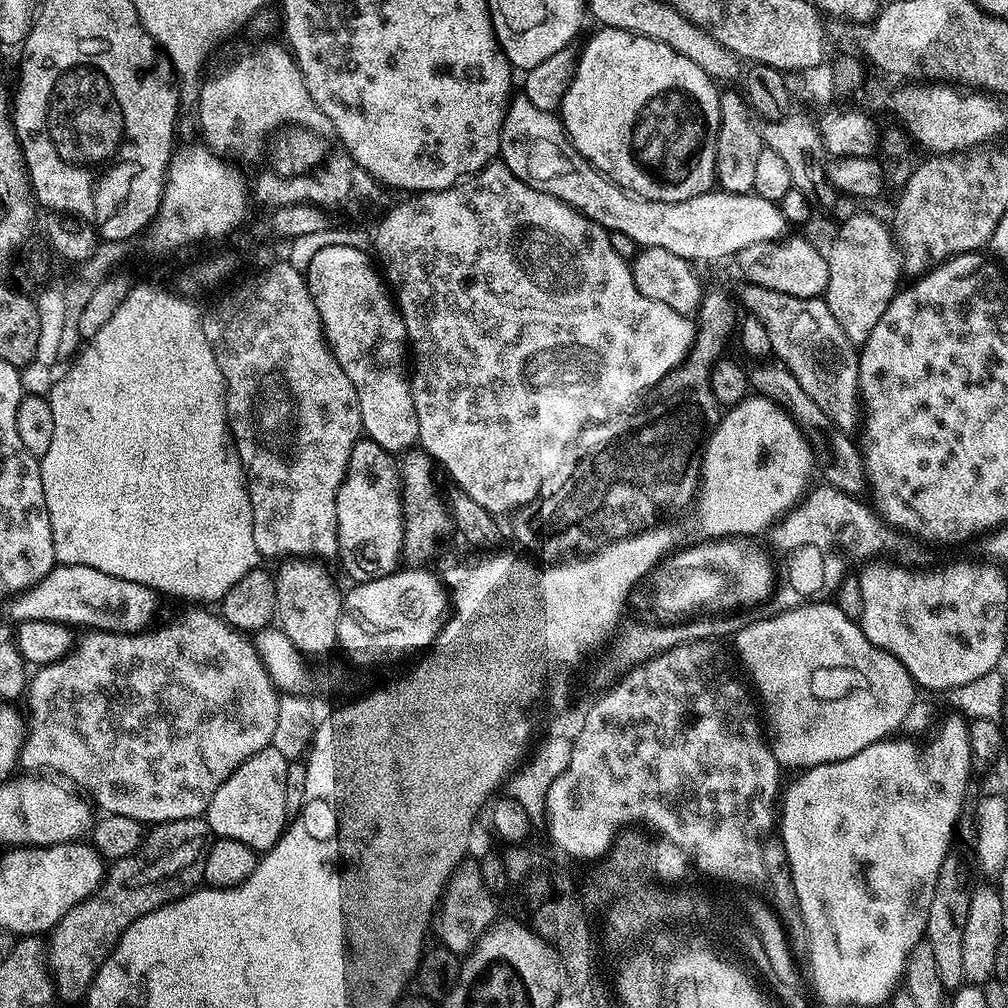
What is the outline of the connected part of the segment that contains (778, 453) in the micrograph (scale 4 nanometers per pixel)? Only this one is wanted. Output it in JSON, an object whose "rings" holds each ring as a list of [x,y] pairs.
{"rings":[[[749,394],[740,401],[739,404],[733,404],[721,415],[717,425],[712,429],[703,449],[700,462],[700,483],[698,491],[694,496],[694,508],[696,504],[696,520],[700,523],[701,537],[704,538],[756,538],[759,532],[767,533],[777,522],[788,515],[806,495],[804,488],[804,433],[805,429],[797,423],[789,409],[783,404],[777,403],[764,396]]]}

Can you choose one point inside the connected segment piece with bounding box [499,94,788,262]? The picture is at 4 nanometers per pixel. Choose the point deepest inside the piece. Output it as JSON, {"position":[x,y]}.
{"position":[713,225]}

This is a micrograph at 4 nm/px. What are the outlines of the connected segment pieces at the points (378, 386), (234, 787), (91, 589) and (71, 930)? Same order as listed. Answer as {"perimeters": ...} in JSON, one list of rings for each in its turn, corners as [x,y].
{"perimeters":[[[[326,246],[314,254],[306,279],[328,347],[338,366],[346,370],[346,378],[354,382],[363,435],[393,454],[415,449],[420,435],[418,410],[414,410],[412,385],[406,371],[408,331],[373,257],[354,246]]],[[[269,746],[258,750],[210,798],[206,819],[213,837],[221,840],[237,840],[242,846],[250,846],[258,854],[270,851],[283,834],[290,820],[286,806],[286,770],[289,761],[280,750]]],[[[57,563],[34,586],[7,597],[6,615],[16,624],[24,622],[54,622],[67,626],[81,624],[84,630],[102,632],[140,632],[149,627],[156,616],[157,593],[138,582],[114,578],[94,570],[94,566]]],[[[110,894],[89,896],[81,904],[75,904],[54,925],[46,940],[46,965],[55,995],[68,1004],[79,1005],[87,996],[102,962],[106,962],[108,955],[116,949],[126,929],[126,916],[120,916],[110,908]]]]}

